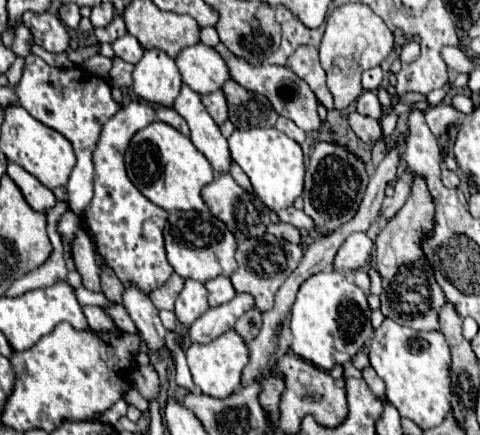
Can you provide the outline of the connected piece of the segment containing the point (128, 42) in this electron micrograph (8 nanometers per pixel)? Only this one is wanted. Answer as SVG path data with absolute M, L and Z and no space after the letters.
M130 33L118 37L118 39L112 43L112 49L114 49L116 57L120 57L120 59L124 59L124 61L128 61L128 63L134 63L134 65L136 65L136 63L140 61L140 57L144 55L142 45L140 45L138 39L132 37Z

